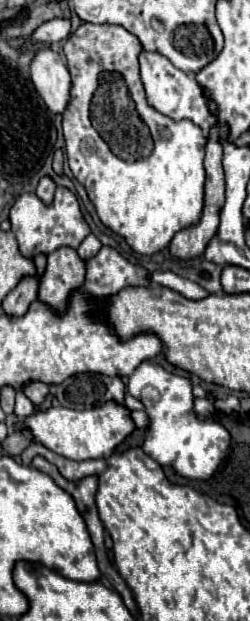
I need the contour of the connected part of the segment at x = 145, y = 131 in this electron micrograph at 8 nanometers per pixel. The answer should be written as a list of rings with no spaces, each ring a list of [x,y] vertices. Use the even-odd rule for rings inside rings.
[[[82,22],[78,26],[76,32],[70,34],[70,38],[64,44],[64,56],[68,62],[68,70],[72,74],[72,98],[70,98],[70,106],[68,110],[62,114],[62,126],[64,126],[64,138],[66,138],[66,154],[68,154],[68,166],[74,174],[74,178],[86,188],[90,202],[96,206],[96,212],[100,216],[100,220],[112,228],[116,234],[120,234],[130,246],[132,250],[136,250],[138,254],[154,254],[162,248],[168,246],[168,242],[172,240],[172,236],[186,228],[192,226],[194,222],[198,222],[200,214],[202,214],[202,202],[204,202],[204,186],[206,182],[206,173],[204,168],[206,136],[202,134],[202,130],[190,122],[190,120],[182,120],[182,122],[174,122],[172,118],[162,116],[158,110],[154,110],[148,100],[146,100],[146,92],[144,86],[140,82],[140,70],[138,70],[138,56],[142,52],[142,44],[138,42],[138,38],[134,34],[130,34],[124,26],[114,26],[114,24],[90,24],[90,22]]]

